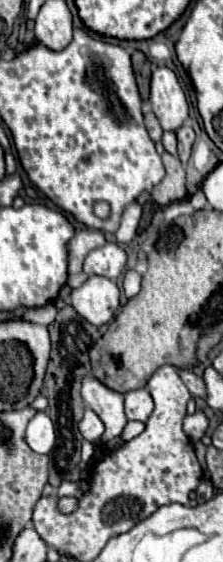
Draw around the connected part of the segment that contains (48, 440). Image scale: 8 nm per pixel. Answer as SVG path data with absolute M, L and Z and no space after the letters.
M38 411L28 429L26 429L26 443L36 451L36 453L50 453L54 449L56 443L56 431L54 431L54 423L52 419Z

